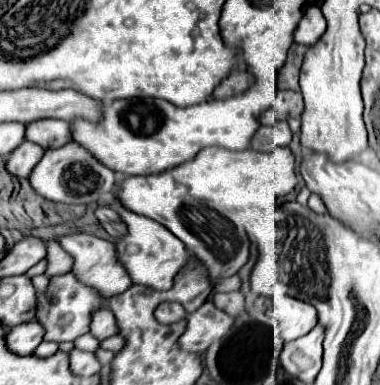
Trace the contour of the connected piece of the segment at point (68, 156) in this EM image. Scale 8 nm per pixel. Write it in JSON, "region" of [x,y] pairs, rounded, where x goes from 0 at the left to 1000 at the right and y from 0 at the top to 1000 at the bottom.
{"region":[[[184,366],[153,387],[121,387],[105,423],[79,449],[79,475],[111,512],[153,527],[189,527],[189,532],[237,532],[263,522],[274,506],[295,501],[305,481],[305,449],[263,423],[226,382]]]}

